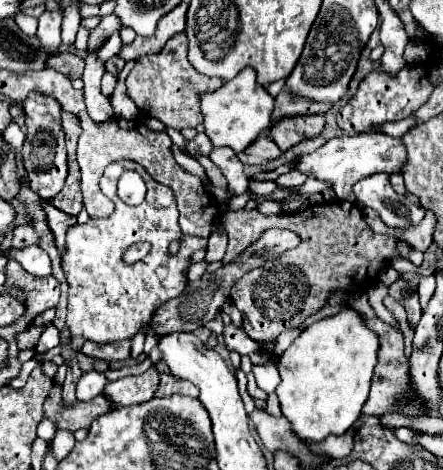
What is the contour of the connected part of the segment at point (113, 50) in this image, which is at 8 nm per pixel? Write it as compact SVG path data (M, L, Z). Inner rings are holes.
M116 31L105 43L102 48L98 51L97 57L98 60L102 63L105 64L106 61L111 57L111 56L117 56L120 54L122 42L120 39L120 33L119 31Z

